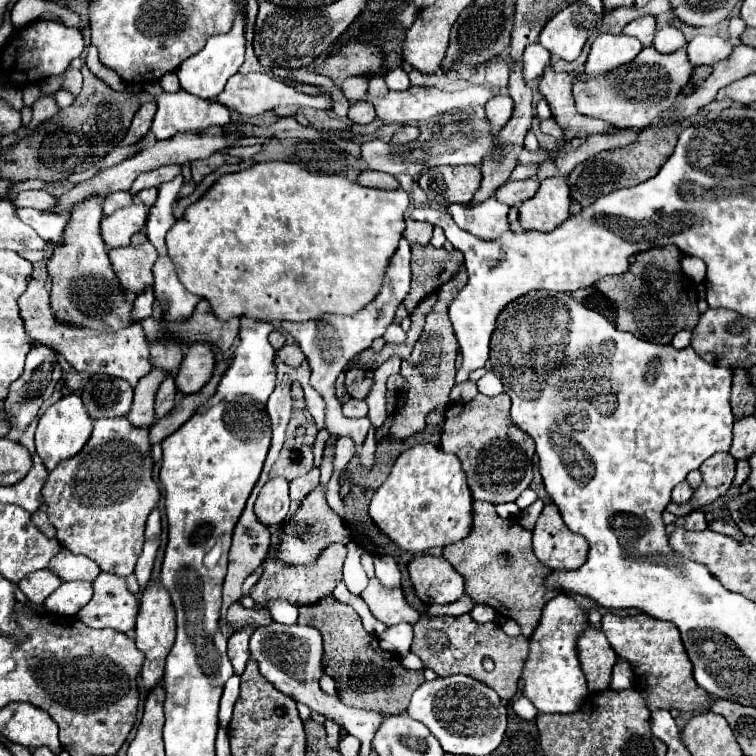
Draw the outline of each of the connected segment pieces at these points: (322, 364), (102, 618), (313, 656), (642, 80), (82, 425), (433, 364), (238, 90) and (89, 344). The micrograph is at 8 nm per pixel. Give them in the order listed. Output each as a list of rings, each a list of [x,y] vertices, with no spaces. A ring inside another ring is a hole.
[[[401,239],[397,253],[391,259],[391,265],[385,275],[383,289],[375,297],[373,303],[369,303],[365,309],[359,313],[347,317],[347,315],[321,315],[317,321],[307,321],[307,323],[283,323],[283,329],[295,337],[295,341],[301,345],[309,365],[311,365],[311,385],[325,397],[327,401],[327,417],[325,417],[325,427],[331,433],[337,433],[341,437],[351,437],[357,451],[361,449],[367,431],[369,431],[369,419],[347,419],[341,413],[341,403],[335,397],[335,379],[337,375],[345,369],[345,365],[361,351],[369,349],[373,339],[381,337],[385,329],[393,323],[397,307],[403,303],[405,295],[409,293],[409,281],[411,281],[411,245]]]
[[[101,571],[101,575],[93,581],[93,589],[93,599],[77,613],[87,627],[111,627],[123,633],[135,627],[139,603],[137,597],[127,589],[125,579]]]
[[[269,623],[265,627],[255,629],[255,633],[249,639],[249,653],[259,663],[261,675],[283,695],[291,697],[293,701],[305,703],[311,711],[317,711],[325,715],[327,719],[333,719],[339,723],[349,735],[357,737],[361,741],[361,753],[369,755],[369,745],[373,741],[373,735],[377,733],[377,727],[381,725],[381,719],[387,717],[383,711],[367,711],[367,709],[353,709],[343,705],[337,697],[325,697],[325,693],[319,689],[319,679],[323,675],[323,643],[321,633],[307,625],[281,625],[281,623]]]
[[[643,47],[633,63],[625,63],[609,71],[609,75],[589,77],[579,73],[573,83],[575,105],[581,115],[603,119],[617,129],[645,129],[673,107],[675,97],[689,81],[691,71],[693,65],[689,63],[685,49],[665,55],[653,47]]]
[[[71,393],[71,395],[63,397],[61,401],[57,401],[55,405],[51,405],[43,413],[43,417],[39,419],[39,425],[37,425],[37,431],[35,431],[37,455],[43,459],[45,467],[49,471],[53,471],[59,461],[69,459],[83,449],[83,445],[91,437],[91,431],[93,431],[93,421],[89,419],[89,413],[85,411],[85,405],[83,405],[81,397]]]
[[[461,265],[457,275],[439,289],[439,301],[433,305],[431,313],[427,315],[425,329],[419,341],[415,343],[413,353],[409,355],[409,359],[401,363],[401,375],[405,379],[405,385],[397,391],[395,423],[389,429],[389,435],[395,439],[407,439],[409,435],[423,431],[427,413],[433,411],[435,407],[445,409],[451,403],[449,391],[455,385],[455,359],[459,353],[459,343],[457,343],[457,337],[453,335],[453,325],[449,323],[447,309],[449,309],[449,303],[457,297],[457,293],[465,287],[465,283],[467,283],[467,271]]]
[[[247,73],[247,75],[233,75],[229,81],[227,81],[227,87],[225,91],[217,97],[217,101],[225,107],[229,107],[231,111],[237,111],[241,115],[261,115],[269,109],[275,109],[279,105],[297,105],[297,107],[313,107],[313,109],[323,109],[323,111],[331,111],[333,109],[333,99],[329,93],[321,93],[321,95],[307,95],[307,93],[301,93],[297,91],[293,85],[277,79],[277,77],[271,77],[267,73]]]
[[[35,279],[29,281],[25,293],[19,297],[19,309],[21,309],[21,319],[25,323],[25,331],[29,331],[29,335],[35,341],[61,353],[75,371],[85,371],[91,375],[105,373],[105,375],[121,377],[121,379],[129,381],[131,387],[135,387],[137,381],[153,369],[143,327],[137,323],[131,327],[125,327],[121,331],[115,331],[115,333],[101,333],[101,331],[93,331],[93,329],[85,329],[85,327],[61,325],[53,317],[53,311],[49,307],[47,283],[41,283]]]

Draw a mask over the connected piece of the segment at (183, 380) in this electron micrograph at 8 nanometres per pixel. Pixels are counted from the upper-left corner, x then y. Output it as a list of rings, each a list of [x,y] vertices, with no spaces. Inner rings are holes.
[[[195,343],[189,349],[189,355],[181,363],[181,369],[175,377],[175,387],[183,395],[197,393],[211,379],[215,369],[215,359],[207,343]]]

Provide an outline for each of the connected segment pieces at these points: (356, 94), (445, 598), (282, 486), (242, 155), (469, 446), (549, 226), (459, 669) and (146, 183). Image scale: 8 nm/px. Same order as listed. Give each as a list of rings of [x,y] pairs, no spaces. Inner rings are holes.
[[[357,75],[357,77],[349,77],[341,83],[341,91],[347,99],[363,99],[365,93],[367,93],[367,87],[369,87],[369,79],[363,77],[363,75]]]
[[[417,555],[409,563],[409,575],[417,597],[425,605],[447,605],[465,595],[463,577],[443,557]]]
[[[281,477],[269,479],[255,501],[255,515],[263,525],[281,525],[291,513],[289,483]]]
[[[251,145],[251,147],[229,147],[227,153],[233,157],[239,157],[243,161],[249,161],[255,157],[255,153],[259,153],[263,147],[261,145]]]
[[[477,393],[477,397],[463,405],[463,411],[455,419],[445,421],[445,431],[441,437],[441,449],[459,457],[473,499],[487,503],[509,503],[529,487],[533,479],[533,453],[535,443],[513,425],[509,417],[509,395],[501,393],[497,397],[487,397]]]
[[[565,177],[541,181],[539,191],[519,207],[519,221],[525,231],[553,231],[569,217],[569,185]]]
[[[423,615],[415,625],[415,639],[411,651],[421,657],[427,669],[435,671],[439,677],[449,677],[455,673],[465,673],[473,679],[483,681],[493,687],[503,701],[509,701],[517,693],[517,681],[521,677],[525,659],[529,655],[529,639],[509,637],[497,623],[477,623],[471,615],[461,617],[429,617]],[[483,661],[493,661],[493,671],[485,671]]]
[[[161,165],[149,173],[143,173],[141,177],[135,179],[135,183],[131,185],[131,193],[137,195],[143,187],[159,187],[165,181],[171,181],[173,177],[177,177],[181,173],[181,165]]]

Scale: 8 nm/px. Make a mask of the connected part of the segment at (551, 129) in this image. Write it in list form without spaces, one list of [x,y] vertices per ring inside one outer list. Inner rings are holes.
[[[548,119],[543,121],[540,128],[543,133],[549,134],[555,138],[565,138],[562,129],[554,119]]]

